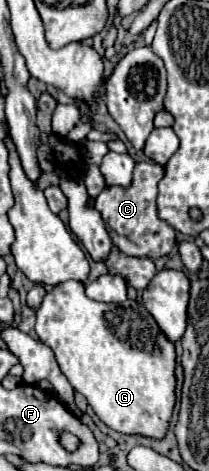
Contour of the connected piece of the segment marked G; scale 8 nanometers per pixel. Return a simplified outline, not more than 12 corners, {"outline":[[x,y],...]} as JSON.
{"outline":[[64,281],[38,339],[100,421],[166,437],[176,349],[142,303]]}

